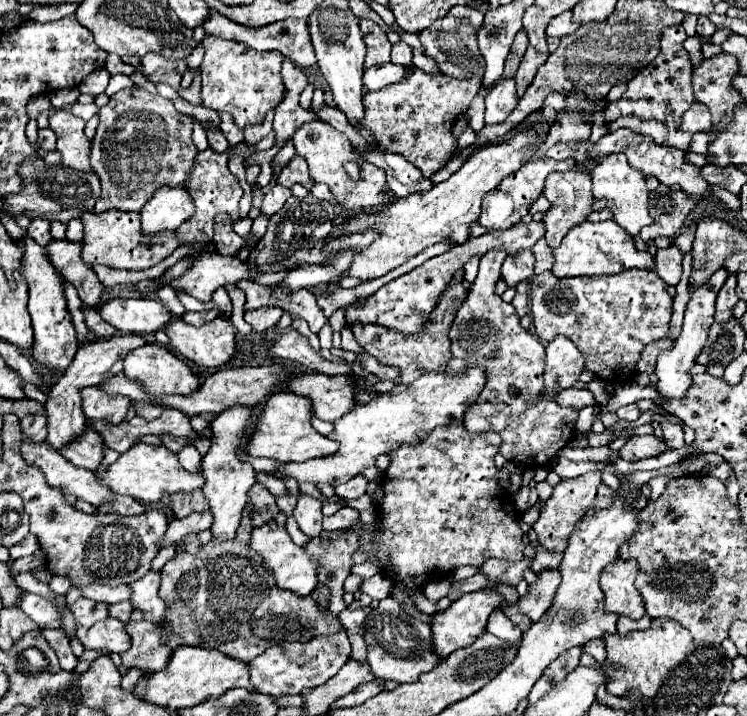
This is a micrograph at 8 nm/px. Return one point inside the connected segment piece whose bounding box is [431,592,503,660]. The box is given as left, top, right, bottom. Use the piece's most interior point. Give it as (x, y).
(457, 627)

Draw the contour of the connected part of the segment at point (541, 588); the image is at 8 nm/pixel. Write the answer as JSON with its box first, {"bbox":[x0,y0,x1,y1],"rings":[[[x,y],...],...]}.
{"bbox":[519,570,559,622],"rings":[[[543,570],[537,576],[537,582],[533,586],[529,586],[529,596],[519,598],[519,606],[521,612],[527,614],[533,622],[541,620],[541,616],[549,610],[555,590],[559,586],[559,570]]]}

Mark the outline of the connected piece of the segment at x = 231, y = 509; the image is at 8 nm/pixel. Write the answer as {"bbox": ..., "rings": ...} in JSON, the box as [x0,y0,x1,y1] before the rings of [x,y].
{"bbox":[203,406,257,538],"rings":[[[231,406],[227,410],[223,410],[221,414],[215,416],[215,420],[211,422],[211,448],[209,452],[203,456],[203,476],[205,476],[205,498],[209,500],[209,510],[213,512],[213,536],[215,538],[233,538],[239,522],[241,522],[241,512],[247,504],[247,492],[251,490],[251,486],[257,482],[255,480],[255,470],[251,464],[239,460],[237,450],[241,448],[245,430],[253,424],[253,406]]]}

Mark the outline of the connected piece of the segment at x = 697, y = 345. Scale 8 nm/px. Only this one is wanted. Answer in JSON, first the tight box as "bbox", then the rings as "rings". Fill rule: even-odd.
{"bbox":[655,268,729,402],"rings":[[[725,268],[717,270],[709,280],[707,284],[703,284],[701,288],[693,290],[691,294],[691,300],[687,304],[687,310],[685,310],[685,320],[683,320],[683,328],[681,328],[681,334],[679,338],[675,340],[673,348],[667,350],[667,352],[661,352],[659,354],[659,360],[657,360],[657,370],[655,370],[655,376],[657,376],[657,394],[659,398],[663,398],[665,402],[671,402],[671,400],[683,400],[685,394],[689,392],[691,384],[693,384],[693,378],[689,374],[689,370],[695,366],[695,358],[701,354],[701,348],[705,346],[705,340],[707,340],[707,334],[709,334],[709,326],[715,322],[715,300],[717,300],[717,292],[719,288],[723,286],[725,278],[729,276],[729,272]]]}

